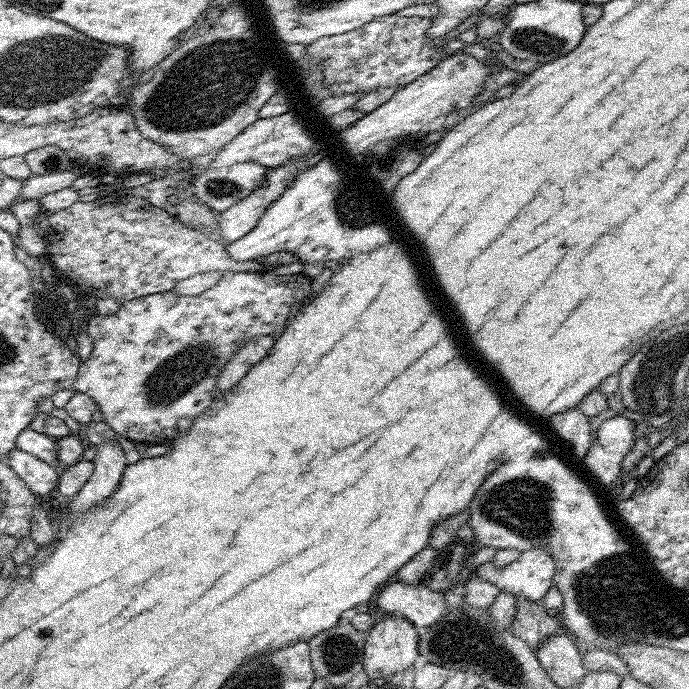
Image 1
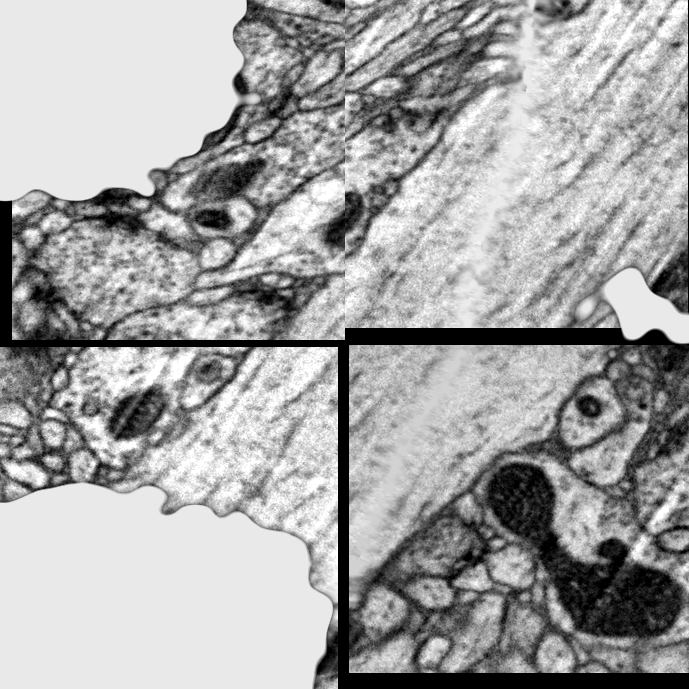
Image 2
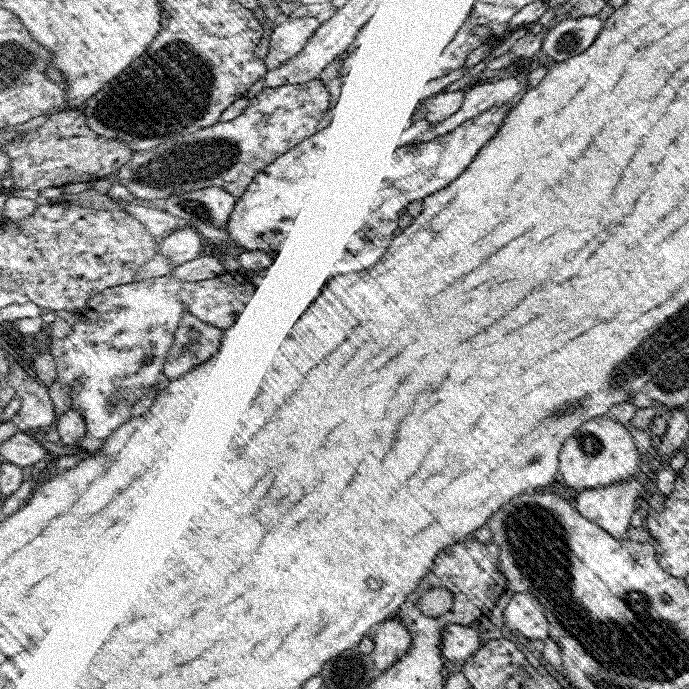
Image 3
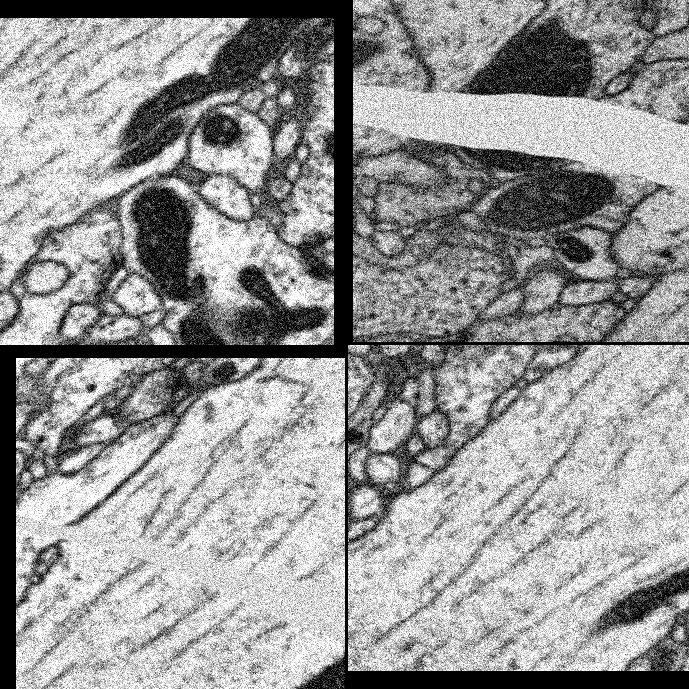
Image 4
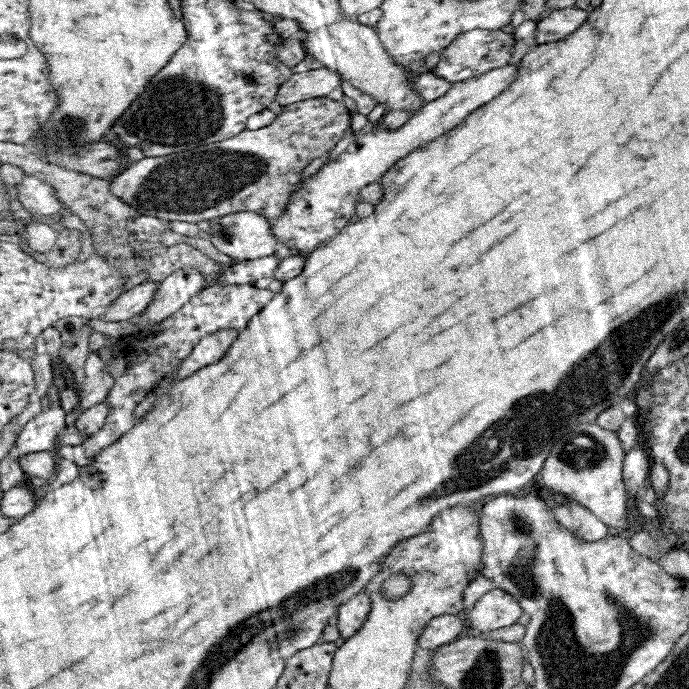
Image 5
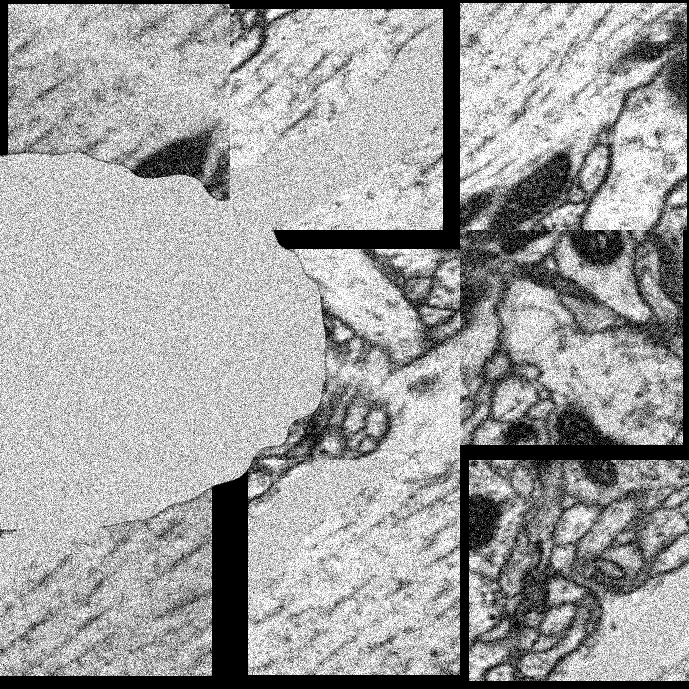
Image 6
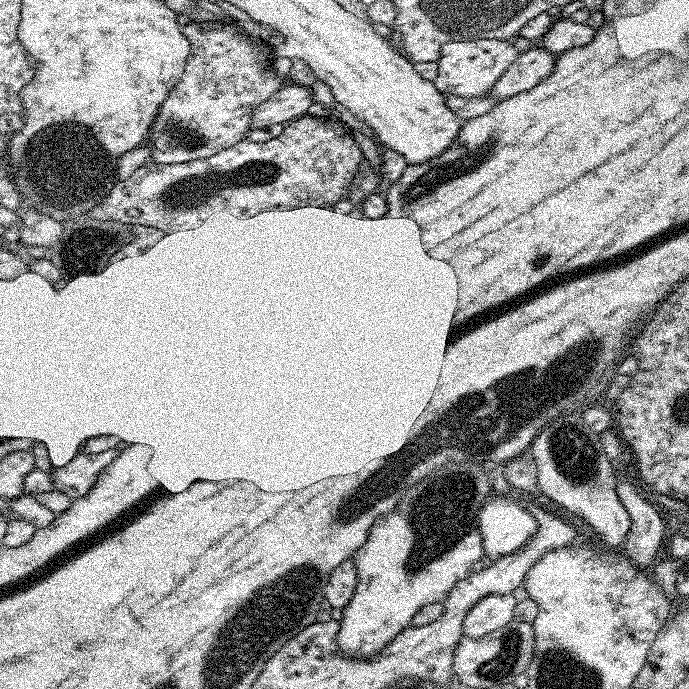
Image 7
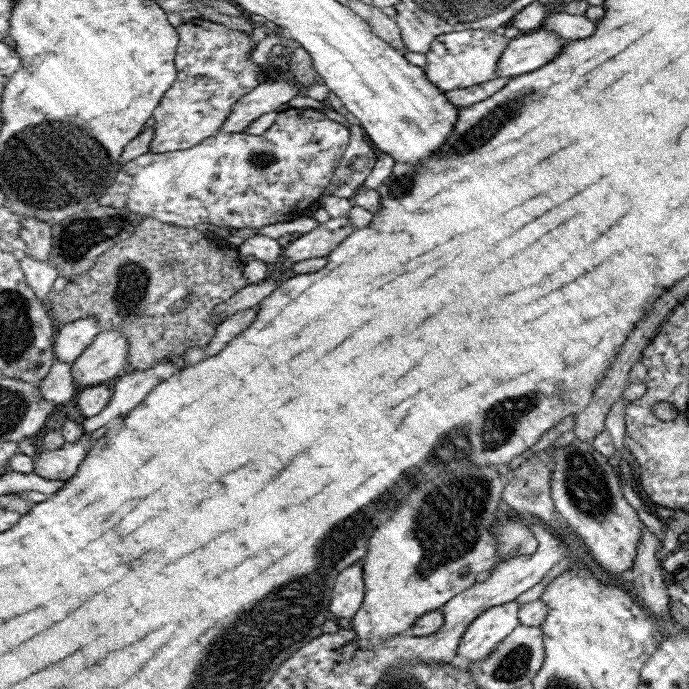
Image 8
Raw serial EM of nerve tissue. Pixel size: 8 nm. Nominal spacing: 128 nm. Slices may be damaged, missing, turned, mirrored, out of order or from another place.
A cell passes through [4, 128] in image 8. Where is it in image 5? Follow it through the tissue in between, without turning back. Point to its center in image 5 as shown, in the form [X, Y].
[108, 28]

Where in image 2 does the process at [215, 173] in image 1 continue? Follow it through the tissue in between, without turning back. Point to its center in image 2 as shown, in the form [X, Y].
[229, 217]

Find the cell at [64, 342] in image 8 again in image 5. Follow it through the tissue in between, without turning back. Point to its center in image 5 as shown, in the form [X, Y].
[137, 300]

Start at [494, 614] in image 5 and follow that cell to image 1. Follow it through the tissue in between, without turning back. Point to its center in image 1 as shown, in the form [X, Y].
[531, 575]

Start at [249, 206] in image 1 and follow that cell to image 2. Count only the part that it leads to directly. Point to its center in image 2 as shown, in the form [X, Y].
[216, 253]

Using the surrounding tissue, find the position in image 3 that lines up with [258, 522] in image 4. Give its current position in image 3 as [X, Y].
[609, 198]

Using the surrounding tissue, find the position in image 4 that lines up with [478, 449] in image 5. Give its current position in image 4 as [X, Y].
[119, 135]

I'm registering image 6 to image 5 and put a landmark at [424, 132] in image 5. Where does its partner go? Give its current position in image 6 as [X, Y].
[414, 356]

